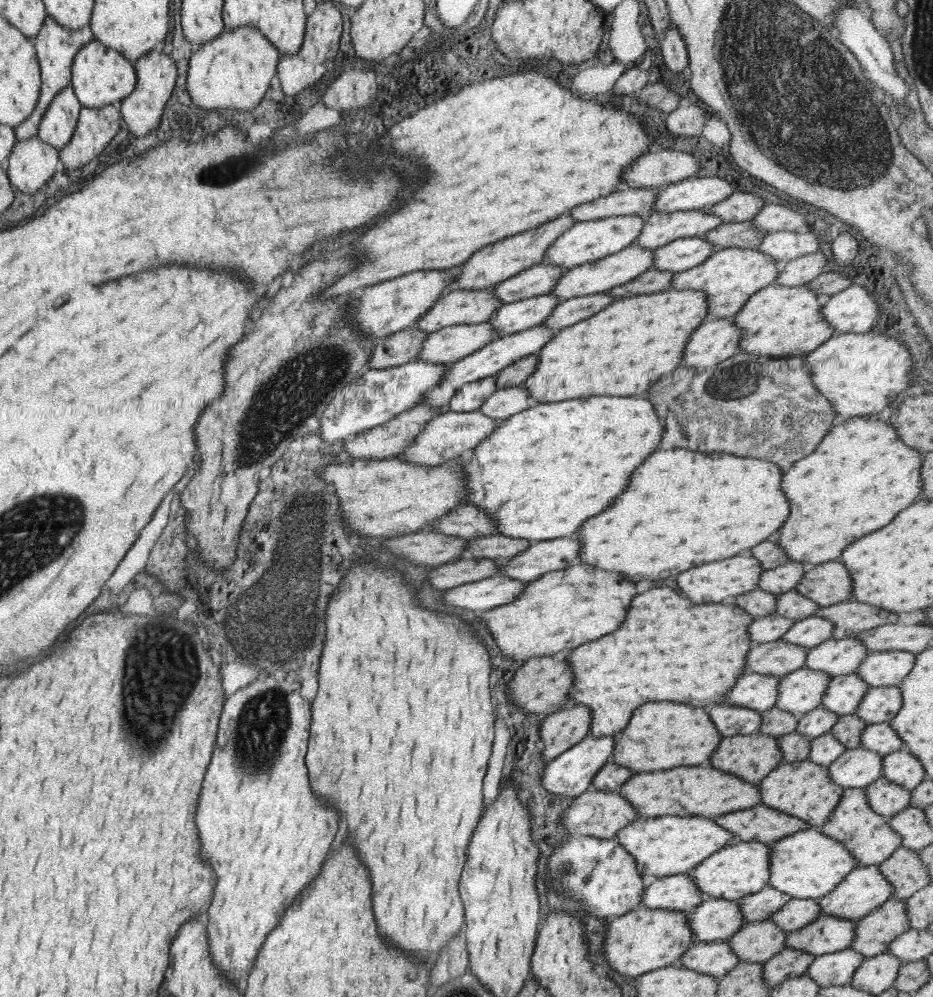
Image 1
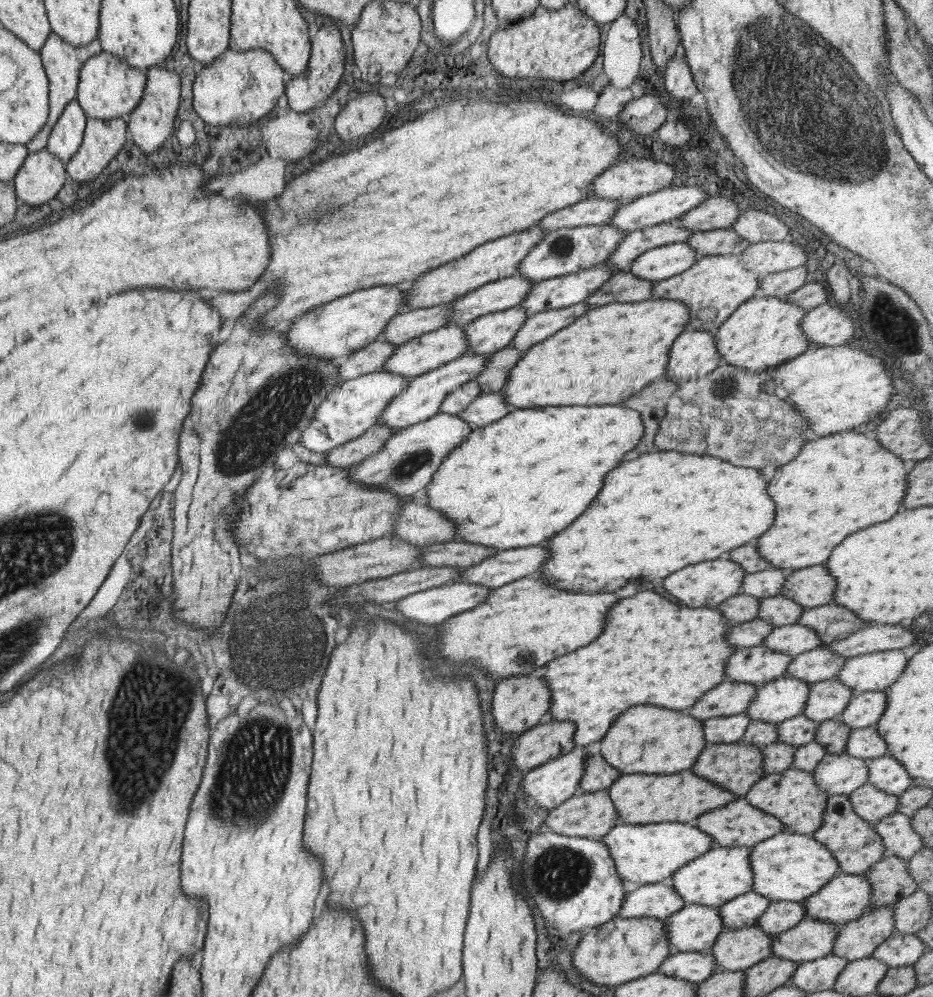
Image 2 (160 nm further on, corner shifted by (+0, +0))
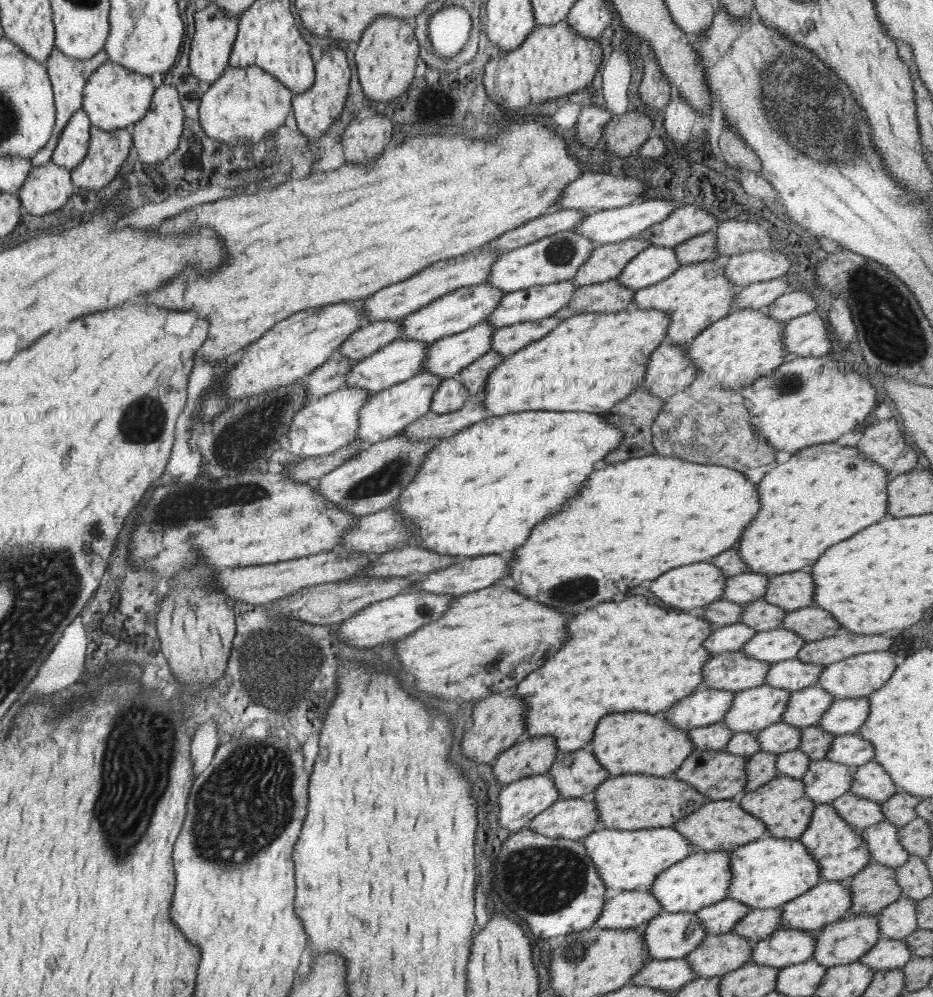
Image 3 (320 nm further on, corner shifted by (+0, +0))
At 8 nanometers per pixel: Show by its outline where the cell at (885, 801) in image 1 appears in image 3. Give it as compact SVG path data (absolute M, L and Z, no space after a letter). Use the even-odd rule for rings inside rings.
M851 792L830 802L835 812L858 834L864 828L884 820L880 803L859 798Z

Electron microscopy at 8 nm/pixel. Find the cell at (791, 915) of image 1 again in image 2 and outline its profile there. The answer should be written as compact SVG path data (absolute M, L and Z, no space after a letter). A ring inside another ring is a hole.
M771 901L761 913L755 926L773 937L785 930L790 930L806 918L805 908L800 902Z

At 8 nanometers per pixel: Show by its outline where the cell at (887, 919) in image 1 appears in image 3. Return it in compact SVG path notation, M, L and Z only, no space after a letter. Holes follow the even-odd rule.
M873 915L848 916L816 932L812 960L825 967L857 963L881 938Z

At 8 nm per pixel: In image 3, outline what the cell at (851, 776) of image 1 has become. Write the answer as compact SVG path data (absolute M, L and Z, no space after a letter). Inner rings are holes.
M825 758L809 761L807 770L800 778L801 784L803 785L804 795L809 800L812 800L815 805L830 803L838 796L849 792L853 770L854 768L851 766L837 764L836 762L831 762Z

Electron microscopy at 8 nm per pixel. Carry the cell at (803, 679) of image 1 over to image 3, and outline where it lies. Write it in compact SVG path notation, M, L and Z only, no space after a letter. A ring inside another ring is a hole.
M761 684L734 692L731 706L720 720L733 733L758 731L779 723L789 693L782 688Z

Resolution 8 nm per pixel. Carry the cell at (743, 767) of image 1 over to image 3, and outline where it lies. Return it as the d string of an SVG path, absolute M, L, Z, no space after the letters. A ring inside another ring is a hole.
M693 748L679 768L672 772L671 777L687 783L703 795L707 801L738 799L744 792L746 759L745 756L727 754L723 749L697 750Z

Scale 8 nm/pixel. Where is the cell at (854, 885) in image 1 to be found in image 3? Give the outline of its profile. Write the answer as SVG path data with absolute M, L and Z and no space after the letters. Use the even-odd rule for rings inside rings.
M819 881L780 906L781 927L817 932L827 924L848 917L850 902L846 881Z

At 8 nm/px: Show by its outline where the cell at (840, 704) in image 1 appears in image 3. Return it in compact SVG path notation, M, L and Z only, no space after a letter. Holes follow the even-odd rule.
M817 684L791 691L780 722L799 729L817 725L821 715L825 714L833 700L833 696Z

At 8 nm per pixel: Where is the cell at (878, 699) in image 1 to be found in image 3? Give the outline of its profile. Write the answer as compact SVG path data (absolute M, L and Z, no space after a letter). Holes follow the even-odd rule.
M866 697L834 699L817 725L834 736L856 733L859 726L864 724L868 712L869 703Z

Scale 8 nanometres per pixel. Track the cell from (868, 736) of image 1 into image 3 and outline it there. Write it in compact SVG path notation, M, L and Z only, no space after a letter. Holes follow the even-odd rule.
M857 733L836 735L824 758L855 768L872 760L873 747Z

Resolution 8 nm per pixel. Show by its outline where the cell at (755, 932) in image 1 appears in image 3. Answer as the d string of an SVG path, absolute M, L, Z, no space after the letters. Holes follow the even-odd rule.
M732 933L706 935L699 948L687 953L684 959L695 979L721 978L750 962L751 947L745 938Z

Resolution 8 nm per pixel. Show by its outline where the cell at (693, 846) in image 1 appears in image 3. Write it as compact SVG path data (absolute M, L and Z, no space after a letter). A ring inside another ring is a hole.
M672 826L633 831L599 827L585 835L579 842L583 845L586 855L592 860L598 878L602 880L604 886L623 891L649 888L655 875L683 860L691 852L695 852L695 846L691 846L688 840Z

